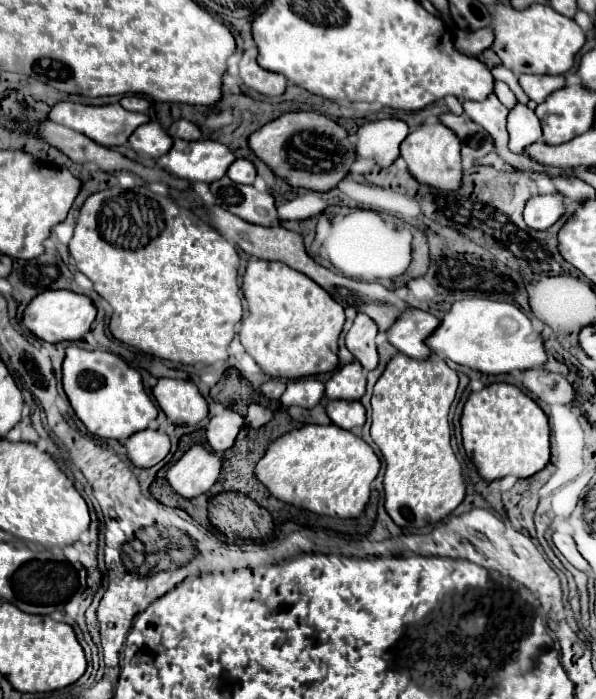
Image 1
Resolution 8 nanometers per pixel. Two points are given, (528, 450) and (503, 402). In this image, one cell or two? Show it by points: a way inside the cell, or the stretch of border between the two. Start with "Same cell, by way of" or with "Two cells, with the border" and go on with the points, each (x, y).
Same cell, by way of (519, 432), (514, 419)

